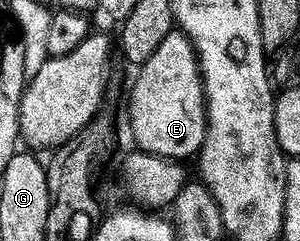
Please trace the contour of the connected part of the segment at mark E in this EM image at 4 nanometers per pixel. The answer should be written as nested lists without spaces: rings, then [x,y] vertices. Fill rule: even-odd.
[[[172,28],[138,70],[127,102],[134,145],[162,158],[187,160],[190,154],[198,155],[207,131],[207,98],[203,95],[203,74],[195,55],[195,43],[182,30]]]

